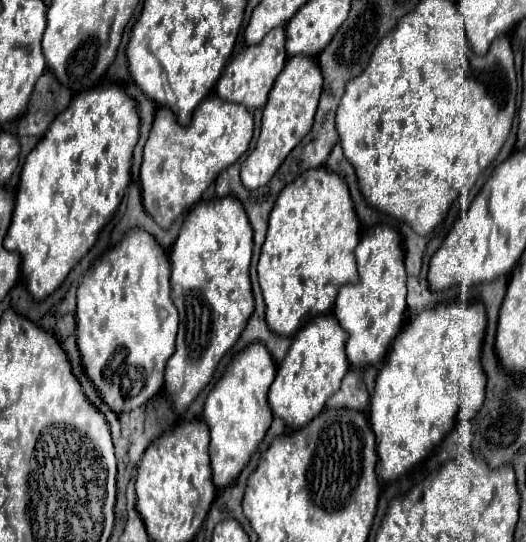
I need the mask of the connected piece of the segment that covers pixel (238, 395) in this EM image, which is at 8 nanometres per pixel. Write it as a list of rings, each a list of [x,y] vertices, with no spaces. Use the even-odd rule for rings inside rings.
[[[252,343],[252,347],[236,355],[222,379],[206,397],[204,421],[210,429],[210,465],[218,489],[228,487],[240,475],[272,423],[272,409],[266,395],[274,375],[276,363],[272,355],[268,355],[268,349],[264,349],[262,343]]]

